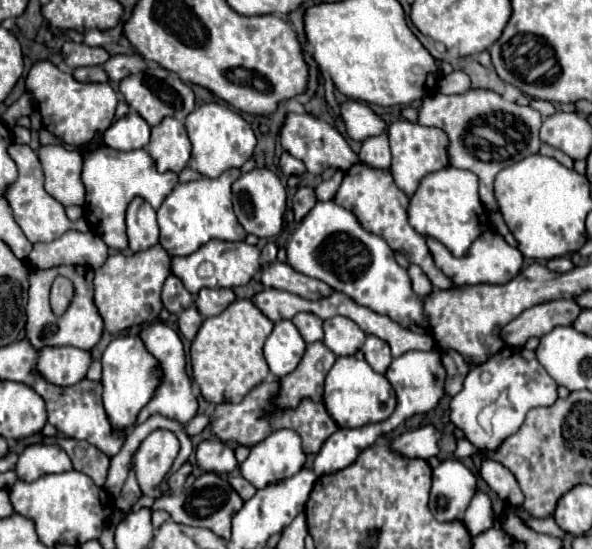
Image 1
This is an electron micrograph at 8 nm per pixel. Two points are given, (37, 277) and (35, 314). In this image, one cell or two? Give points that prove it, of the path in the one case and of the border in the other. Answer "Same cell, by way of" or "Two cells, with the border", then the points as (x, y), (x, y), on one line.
Same cell, by way of (36, 296)

